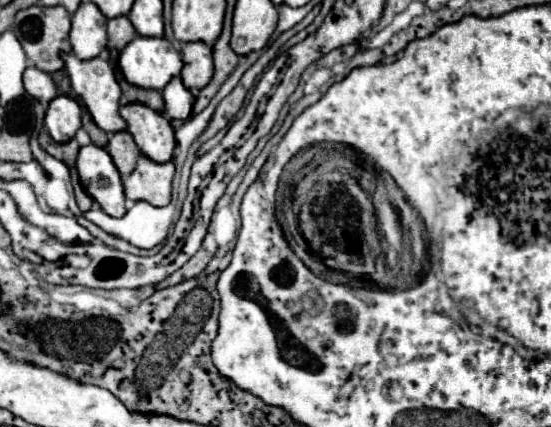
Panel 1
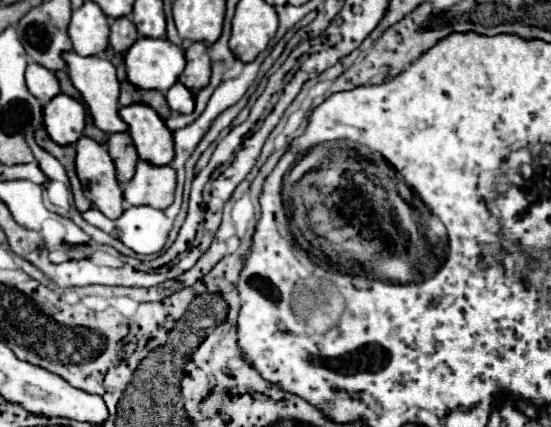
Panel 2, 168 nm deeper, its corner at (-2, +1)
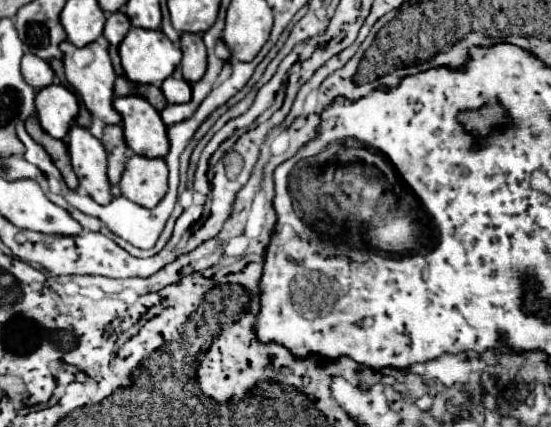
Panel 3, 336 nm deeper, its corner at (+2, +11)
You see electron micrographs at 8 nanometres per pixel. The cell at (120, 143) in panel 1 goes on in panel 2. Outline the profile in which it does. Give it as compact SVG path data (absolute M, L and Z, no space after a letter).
M113 133L107 141L107 149L111 159L117 167L117 179L121 183L127 183L135 175L135 165L139 161L139 155L133 147L133 139L129 133Z

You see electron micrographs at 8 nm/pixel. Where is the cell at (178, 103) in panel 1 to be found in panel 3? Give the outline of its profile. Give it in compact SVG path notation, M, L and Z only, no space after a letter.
M179 75L167 77L161 85L161 91L169 103L189 103L191 101L191 85Z

